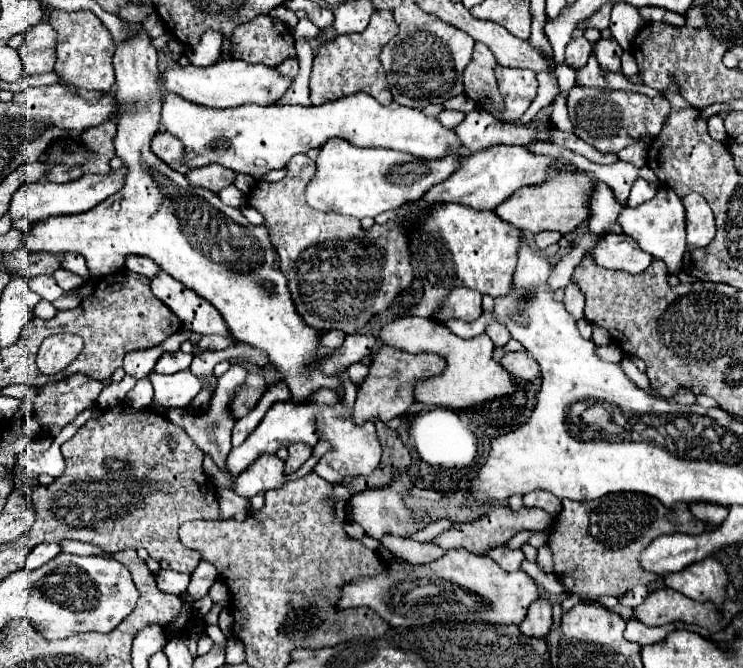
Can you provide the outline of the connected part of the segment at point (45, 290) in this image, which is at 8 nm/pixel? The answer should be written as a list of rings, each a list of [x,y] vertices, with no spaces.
[[[41,275],[41,277],[33,277],[31,281],[31,287],[47,301],[55,301],[59,299],[61,295],[65,295],[65,291],[55,283],[53,277],[47,277],[47,275]]]

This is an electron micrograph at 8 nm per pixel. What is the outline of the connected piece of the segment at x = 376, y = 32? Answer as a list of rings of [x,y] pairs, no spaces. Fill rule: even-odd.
[[[375,11],[371,17],[371,23],[363,33],[343,34],[333,41],[321,43],[313,59],[309,80],[311,103],[321,105],[325,101],[335,101],[335,99],[365,91],[371,97],[375,97],[381,105],[389,105],[393,97],[385,79],[385,69],[379,63],[379,53],[385,47],[385,43],[393,39],[393,35],[397,35],[397,23],[393,19],[393,13]]]

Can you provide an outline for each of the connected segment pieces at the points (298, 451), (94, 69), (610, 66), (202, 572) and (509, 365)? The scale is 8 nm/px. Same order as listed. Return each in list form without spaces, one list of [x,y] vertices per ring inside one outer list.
[[[297,443],[297,445],[289,445],[289,457],[285,459],[285,473],[293,473],[297,471],[309,457],[311,449],[305,447],[303,443]]]
[[[51,11],[49,23],[57,33],[57,63],[55,73],[77,89],[109,91],[115,85],[115,71],[111,65],[115,43],[109,29],[91,11]]]
[[[615,37],[609,39],[599,39],[595,43],[595,55],[599,59],[601,69],[605,71],[619,71],[621,69],[621,45],[615,41]]]
[[[201,559],[199,565],[197,565],[197,569],[191,573],[191,583],[189,583],[189,587],[187,587],[189,595],[191,595],[193,599],[201,599],[203,595],[207,595],[209,587],[215,583],[215,579],[217,579],[215,567],[213,567],[209,561],[203,561],[203,559]]]
[[[505,353],[501,357],[501,365],[515,377],[533,381],[539,375],[539,365],[529,353]]]

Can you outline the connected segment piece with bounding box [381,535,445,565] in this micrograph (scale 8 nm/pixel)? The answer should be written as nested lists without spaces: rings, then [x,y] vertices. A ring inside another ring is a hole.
[[[385,535],[381,539],[381,543],[385,545],[385,549],[389,553],[393,553],[399,561],[407,561],[413,565],[419,563],[429,563],[439,559],[445,551],[441,547],[429,545],[429,543],[417,543],[417,541],[409,541],[403,537],[395,537],[395,535]]]

